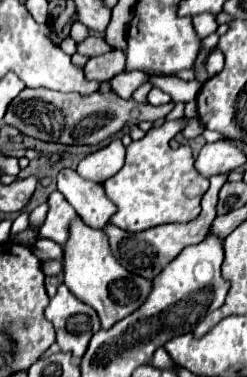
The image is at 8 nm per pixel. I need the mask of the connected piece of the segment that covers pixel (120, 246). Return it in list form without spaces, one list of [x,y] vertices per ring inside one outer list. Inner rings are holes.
[[[216,174],[210,178],[210,188],[206,190],[206,194],[202,196],[202,212],[196,220],[188,222],[188,224],[162,224],[162,226],[156,226],[156,228],[150,228],[150,230],[142,230],[142,232],[126,232],[126,230],[120,230],[118,226],[110,224],[108,228],[104,228],[108,240],[110,240],[110,250],[114,254],[114,258],[126,266],[126,270],[134,272],[134,274],[142,274],[144,278],[156,278],[156,274],[162,272],[162,268],[172,262],[186,246],[190,244],[198,244],[206,234],[208,234],[208,228],[212,224],[212,220],[216,218],[216,202],[218,202],[218,192],[222,188],[222,184],[226,182],[228,174]]]

